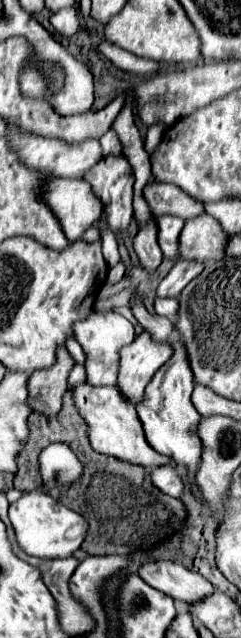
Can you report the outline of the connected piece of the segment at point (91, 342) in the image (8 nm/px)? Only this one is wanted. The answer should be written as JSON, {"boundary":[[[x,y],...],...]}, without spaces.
{"boundary":[[[118,311],[106,313],[92,313],[88,319],[76,323],[76,339],[84,347],[86,353],[86,375],[88,383],[92,385],[116,385],[118,383],[118,363],[120,363],[120,349],[134,341],[134,327],[132,323],[120,315]]]}

